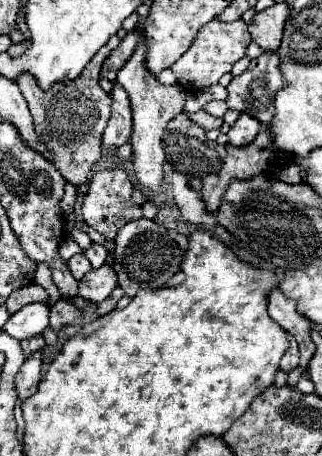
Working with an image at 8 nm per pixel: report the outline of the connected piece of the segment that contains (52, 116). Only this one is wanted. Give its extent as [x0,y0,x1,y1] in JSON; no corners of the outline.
[17,35,121,185]

